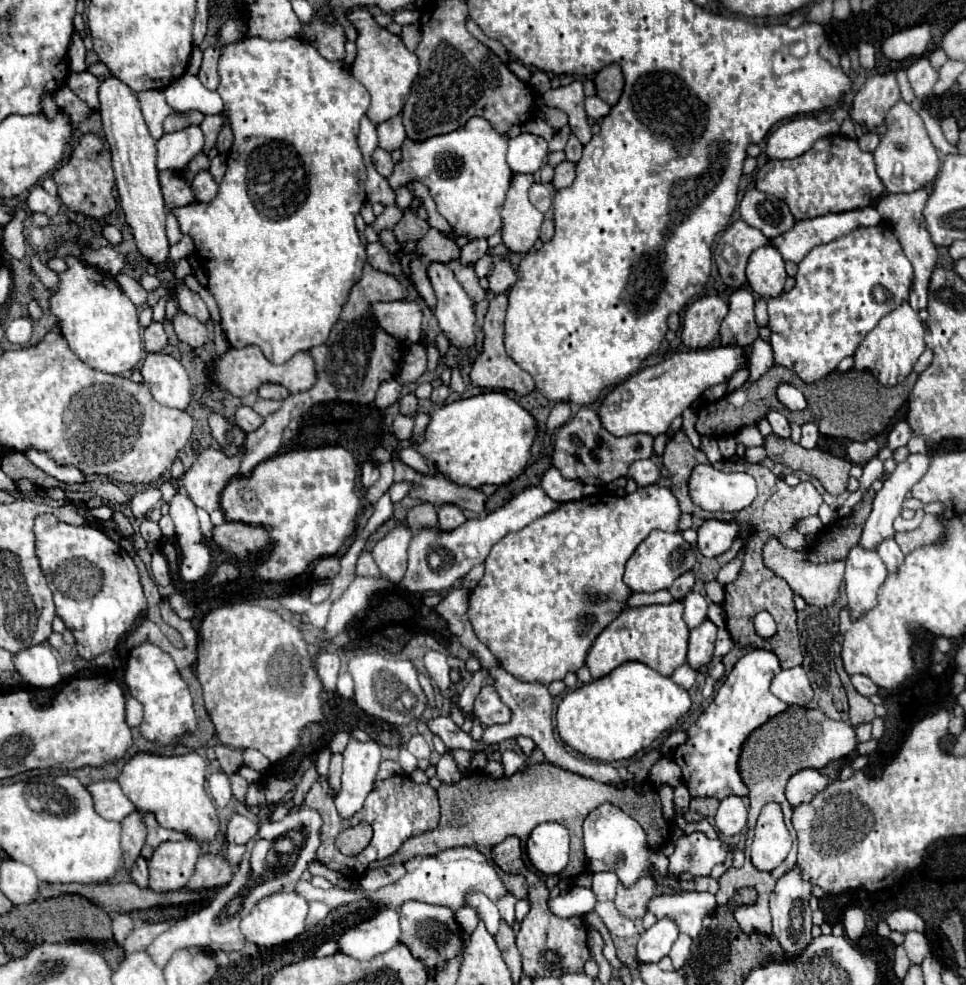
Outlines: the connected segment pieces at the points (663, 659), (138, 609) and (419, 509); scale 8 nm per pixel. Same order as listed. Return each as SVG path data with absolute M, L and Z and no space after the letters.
M682 602L672 604L654 604L654 606L640 606L640 608L626 608L618 614L614 622L610 622L594 640L588 650L586 666L590 668L592 678L602 678L610 674L624 662L636 660L652 670L670 676L678 666L686 662L688 650L688 626L682 620Z
M52 514L36 518L34 534L40 566L54 594L56 614L72 630L80 658L92 660L98 654L114 650L146 610L146 598L132 558L126 554L124 560L120 546L98 528L70 526L58 522Z
M418 504L414 506L408 516L406 516L406 524L418 532L418 530L424 530L424 528L434 528L438 526L438 512L436 512L436 506L434 504Z

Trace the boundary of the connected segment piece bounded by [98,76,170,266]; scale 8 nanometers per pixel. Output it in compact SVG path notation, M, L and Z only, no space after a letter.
M116 76L104 78L98 88L98 98L100 98L98 112L102 116L106 142L112 152L112 168L126 222L132 228L138 252L150 264L162 266L168 258L170 244L166 238L166 210L156 170L156 140L150 136L148 126L142 118L136 92L130 90L120 78Z

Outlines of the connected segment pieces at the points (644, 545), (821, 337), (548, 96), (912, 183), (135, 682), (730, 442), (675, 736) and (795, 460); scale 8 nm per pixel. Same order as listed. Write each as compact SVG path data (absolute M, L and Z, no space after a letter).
M652 530L646 540L640 542L640 546L634 550L630 560L626 562L626 572L624 572L624 584L632 592L656 592L670 588L672 582L682 576L684 572L692 570L696 564L696 554L694 548L682 538L682 532L662 532L662 530Z
M888 226L858 228L846 238L838 238L828 244L812 248L806 258L798 264L796 284L790 292L768 300L770 330L774 364L792 368L806 384L816 382L830 374L842 358L852 356L858 342L878 324L882 316L906 302L912 286L912 266L902 252L900 242Z
M574 80L568 86L560 86L556 90L548 90L544 96L544 104L564 110L570 118L570 130L578 136L582 144L588 144L592 138L592 130L588 126L586 110L584 110L584 86L580 80Z
M900 100L896 106L886 116L886 134L880 140L878 148L874 150L874 160L876 160L876 172L886 186L884 194L892 192L914 192L922 186L928 186L934 182L938 170L940 170L940 160L938 152L932 146L928 132L924 128L922 118L908 106L904 100Z
M142 644L130 652L126 666L126 686L130 694L144 706L144 720L140 724L144 738L160 744L174 744L180 740L180 736L196 730L196 714L188 686L180 678L180 672L170 654L158 646Z
M722 436L720 440L718 440L718 444L720 444L720 452L722 452L722 456L724 458L732 458L734 454L736 454L736 440L734 440L734 436Z
M672 732L664 742L664 752L678 748L682 742L686 742L686 732Z
M768 434L764 438L764 450L774 462L784 464L790 470L804 470L806 474L814 476L832 496L838 496L846 490L852 464L844 458L836 458L818 448L806 450L796 442L778 438L774 434Z

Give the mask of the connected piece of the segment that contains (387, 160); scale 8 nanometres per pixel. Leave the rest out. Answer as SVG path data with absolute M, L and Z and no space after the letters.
M376 148L374 154L372 154L372 164L374 164L374 168L378 170L380 176L388 178L388 176L392 174L394 162L392 162L392 158L390 158L390 152L386 152L386 150L382 150L382 148Z

